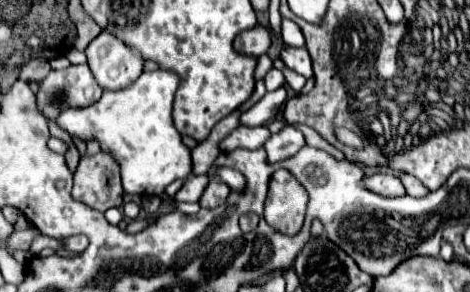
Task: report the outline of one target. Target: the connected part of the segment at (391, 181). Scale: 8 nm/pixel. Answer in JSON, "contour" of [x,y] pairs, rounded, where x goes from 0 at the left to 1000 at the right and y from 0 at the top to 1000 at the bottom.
{"contour":[[[800,592],[791,606],[779,606],[774,634],[787,654],[796,654],[813,675],[855,675],[855,668],[864,668],[855,620],[838,599],[830,599],[830,592]]]}

